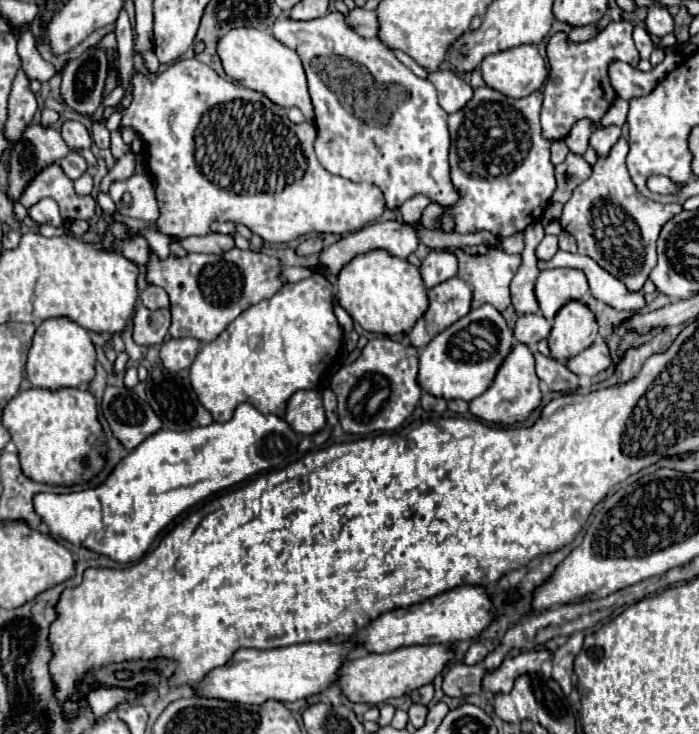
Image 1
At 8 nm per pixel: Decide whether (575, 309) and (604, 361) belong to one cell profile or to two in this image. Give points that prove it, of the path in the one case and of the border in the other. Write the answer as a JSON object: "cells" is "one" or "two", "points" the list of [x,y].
{"cells":"two","points":[[563,361],[569,360],[577,356],[582,350],[589,348],[597,340],[597,337],[600,336]]}

